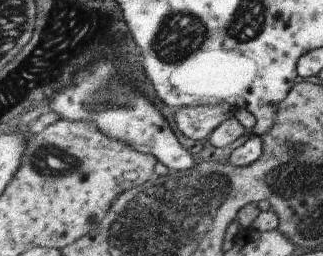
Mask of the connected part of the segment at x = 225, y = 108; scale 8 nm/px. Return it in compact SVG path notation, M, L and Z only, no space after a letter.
M227 103L209 106L181 107L174 113L178 131L192 139L200 141L208 137L209 133L223 121L233 117L233 109Z

